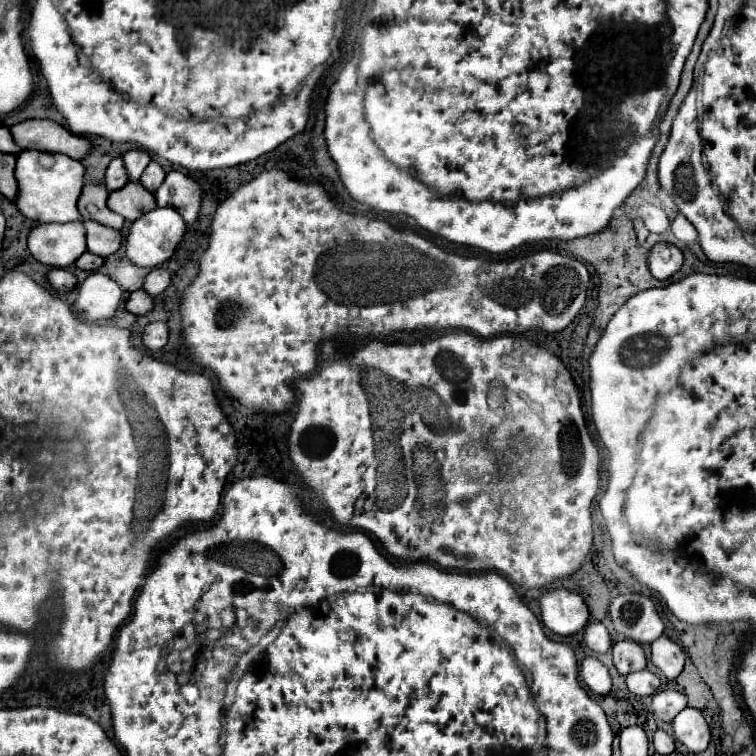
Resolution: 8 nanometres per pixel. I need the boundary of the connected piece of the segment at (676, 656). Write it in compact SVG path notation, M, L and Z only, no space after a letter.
M661 636L651 644L651 660L667 680L675 680L683 670L685 652L677 642Z

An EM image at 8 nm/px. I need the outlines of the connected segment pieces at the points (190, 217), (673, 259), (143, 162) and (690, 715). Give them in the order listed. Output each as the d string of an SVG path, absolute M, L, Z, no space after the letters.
M173 170L155 192L155 202L157 206L175 208L187 224L193 224L201 206L201 190L195 180Z
M657 242L649 252L649 270L655 278L667 280L671 274L675 274L683 264L683 252L667 242Z
M129 150L125 156L123 156L123 162L125 162L125 170L127 170L127 176L131 182L139 180L143 170L147 168L147 164L151 162L151 156L145 152L145 150Z
M695 708L681 710L673 720L673 736L691 752L703 752L711 740L711 728Z

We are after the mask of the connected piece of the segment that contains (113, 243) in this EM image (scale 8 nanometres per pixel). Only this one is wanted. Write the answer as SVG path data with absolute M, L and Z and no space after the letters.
M91 220L83 222L83 226L85 226L85 236L87 236L87 250L91 254L107 258L119 250L121 240L123 240L119 230L101 226L101 224L91 222Z

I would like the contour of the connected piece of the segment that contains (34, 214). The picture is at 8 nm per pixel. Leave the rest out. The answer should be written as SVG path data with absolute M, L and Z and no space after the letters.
M23 150L17 154L17 168L15 168L15 178L17 178L17 188L19 194L15 196L15 206L17 210L35 222L77 222L83 220L83 216L77 210L77 200L83 188L83 174L85 168L79 160L73 160L65 154L51 154L51 152L39 152L39 150Z

